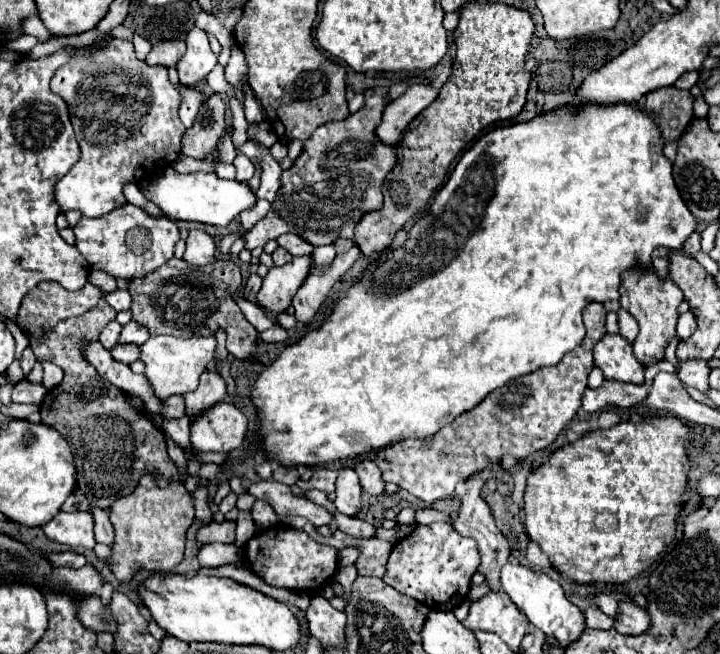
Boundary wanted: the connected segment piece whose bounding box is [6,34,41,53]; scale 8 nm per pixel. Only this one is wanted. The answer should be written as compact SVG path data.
M24 34L21 35L16 41L8 42L6 47L11 50L26 53L39 43L41 43L39 39L34 36Z

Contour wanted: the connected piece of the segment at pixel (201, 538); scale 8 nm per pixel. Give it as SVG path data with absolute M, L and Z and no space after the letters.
M211 522L203 528L199 528L195 540L201 544L211 544L211 542L233 544L235 542L235 522L223 522L223 524Z

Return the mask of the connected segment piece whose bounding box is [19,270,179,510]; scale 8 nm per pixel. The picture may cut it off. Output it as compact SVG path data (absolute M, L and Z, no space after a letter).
M91 270L89 282L103 290L99 304L79 318L67 318L57 322L53 328L45 328L45 336L39 340L27 334L31 348L27 346L23 350L19 362L23 372L29 374L37 358L51 360L51 356L61 356L61 360L53 362L63 368L65 378L57 388L47 392L45 400L41 402L41 422L57 428L65 436L71 450L75 452L77 488L89 498L91 506L107 510L113 500L133 492L145 472L155 472L159 476L157 484L179 480L179 472L167 454L163 432L145 414L133 408L119 388L113 388L113 384L105 384L101 376L95 376L91 364L85 364L85 360L81 360L81 352L77 352L77 340L81 340L81 336L97 338L101 328L113 322L117 316L117 312L105 304L105 294L117 288L115 278L107 272Z

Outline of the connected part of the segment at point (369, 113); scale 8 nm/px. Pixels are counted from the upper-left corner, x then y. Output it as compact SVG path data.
M387 88L367 90L365 106L359 112L347 116L347 120L323 124L313 132L313 136L305 142L303 154L295 160L295 164L287 172L283 172L281 176L283 188L277 200L273 202L269 214L263 220L259 220L249 232L243 234L245 250L263 248L269 240L275 240L287 232L299 234L301 238L309 240L313 246L333 244L337 238L353 238L353 228L357 226L357 220L361 220L365 212L381 208L381 200L383 200L381 184L395 164L395 148L381 144L381 140L377 140L375 136L375 126L377 122L381 122L383 108L387 106L385 96L387 96Z

